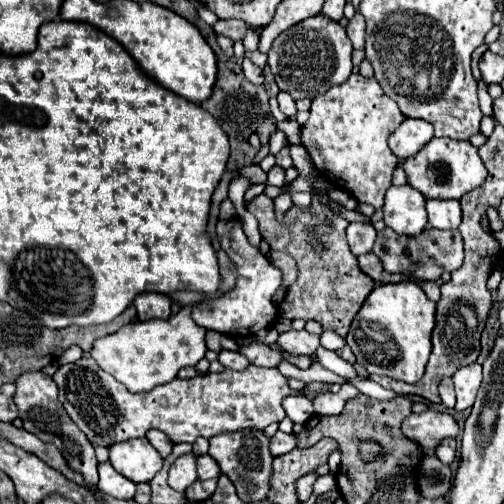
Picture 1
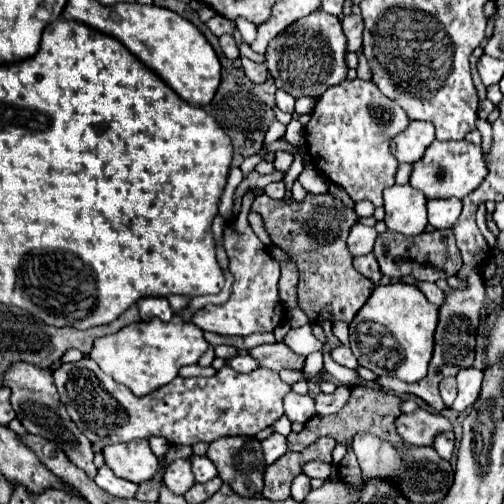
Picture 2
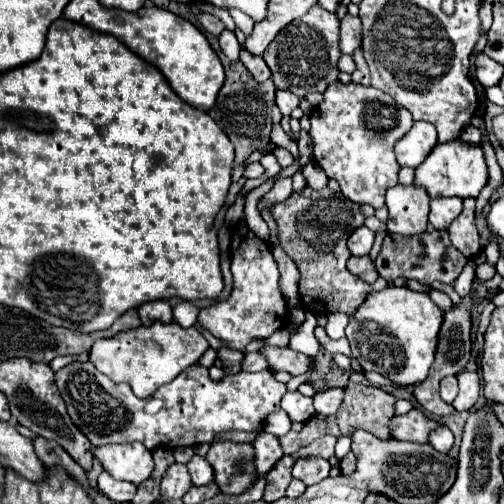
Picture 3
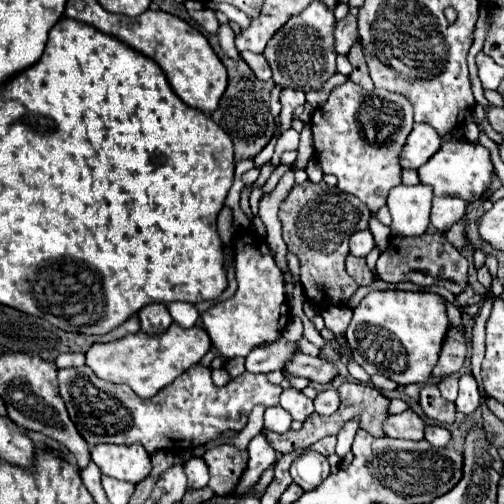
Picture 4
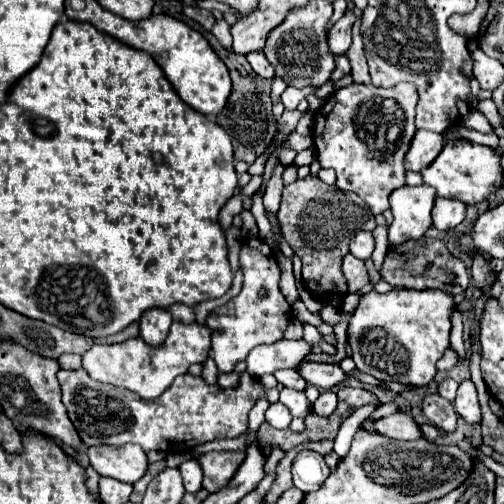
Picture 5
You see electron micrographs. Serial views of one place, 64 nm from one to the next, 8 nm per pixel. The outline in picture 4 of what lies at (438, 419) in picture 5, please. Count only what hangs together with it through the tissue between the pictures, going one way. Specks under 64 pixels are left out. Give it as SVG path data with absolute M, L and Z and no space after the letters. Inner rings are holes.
M424 386L420 392L420 406L424 410L424 414L436 422L442 424L452 424L454 416L456 416L456 406L448 400L444 400L438 392L436 386Z

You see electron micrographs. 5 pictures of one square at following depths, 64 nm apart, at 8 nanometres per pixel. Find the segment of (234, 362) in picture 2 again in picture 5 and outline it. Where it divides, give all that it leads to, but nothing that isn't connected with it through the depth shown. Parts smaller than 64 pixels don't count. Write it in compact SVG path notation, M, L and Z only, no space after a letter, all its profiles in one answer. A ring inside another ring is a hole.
M280 340L270 346L254 348L248 358L248 374L260 378L262 374L272 374L280 368L296 368L312 352L312 344L306 340Z

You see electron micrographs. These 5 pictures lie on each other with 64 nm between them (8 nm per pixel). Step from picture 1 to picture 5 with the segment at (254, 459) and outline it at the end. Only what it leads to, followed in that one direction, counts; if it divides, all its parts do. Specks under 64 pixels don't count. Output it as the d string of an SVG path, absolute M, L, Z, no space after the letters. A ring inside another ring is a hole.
M208 452L208 454L202 454L198 458L202 472L204 472L202 486L208 492L218 492L220 488L224 488L230 482L230 478L236 474L236 470L240 468L244 456L246 456L244 452Z

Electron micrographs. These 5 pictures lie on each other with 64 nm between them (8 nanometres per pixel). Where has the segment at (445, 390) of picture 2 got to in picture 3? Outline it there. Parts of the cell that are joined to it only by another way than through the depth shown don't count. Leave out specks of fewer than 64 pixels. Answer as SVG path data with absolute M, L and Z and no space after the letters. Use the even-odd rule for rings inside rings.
M446 376L442 382L440 382L440 396L444 402L454 402L458 394L458 380L456 376Z

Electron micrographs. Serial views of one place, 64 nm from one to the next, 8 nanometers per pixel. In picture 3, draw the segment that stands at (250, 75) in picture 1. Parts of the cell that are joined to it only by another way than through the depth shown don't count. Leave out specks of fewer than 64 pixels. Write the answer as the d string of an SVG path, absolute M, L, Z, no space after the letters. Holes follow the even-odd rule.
M242 50L242 52L240 52L240 60L242 60L244 66L250 70L250 74L254 76L256 82L266 82L266 80L272 76L272 74L270 74L270 68L266 66L266 62L264 62L262 56L254 56L254 54Z

